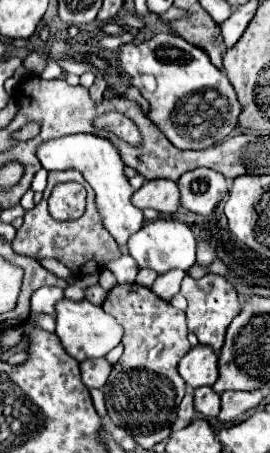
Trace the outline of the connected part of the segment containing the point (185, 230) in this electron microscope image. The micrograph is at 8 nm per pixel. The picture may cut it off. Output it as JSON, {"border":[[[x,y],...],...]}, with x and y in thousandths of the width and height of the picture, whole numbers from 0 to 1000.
{"border":[[[589,481],[589,486],[530,494],[530,503],[485,521],[485,530],[470,534],[470,547],[478,547],[478,561],[500,570],[515,596],[559,592],[581,605],[611,605],[641,592],[670,592],[693,600],[730,570],[730,539],[722,539],[722,521],[707,503],[656,486]]]}

